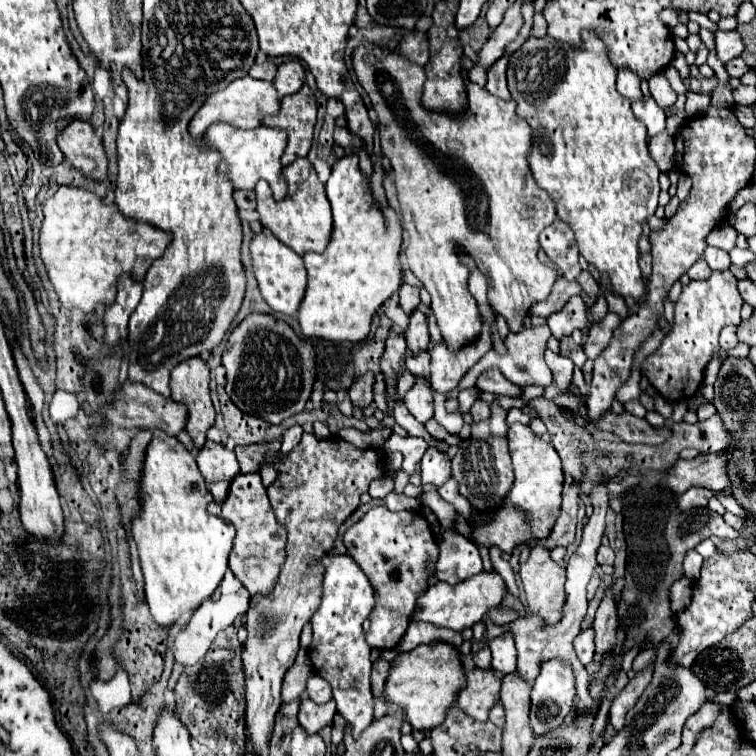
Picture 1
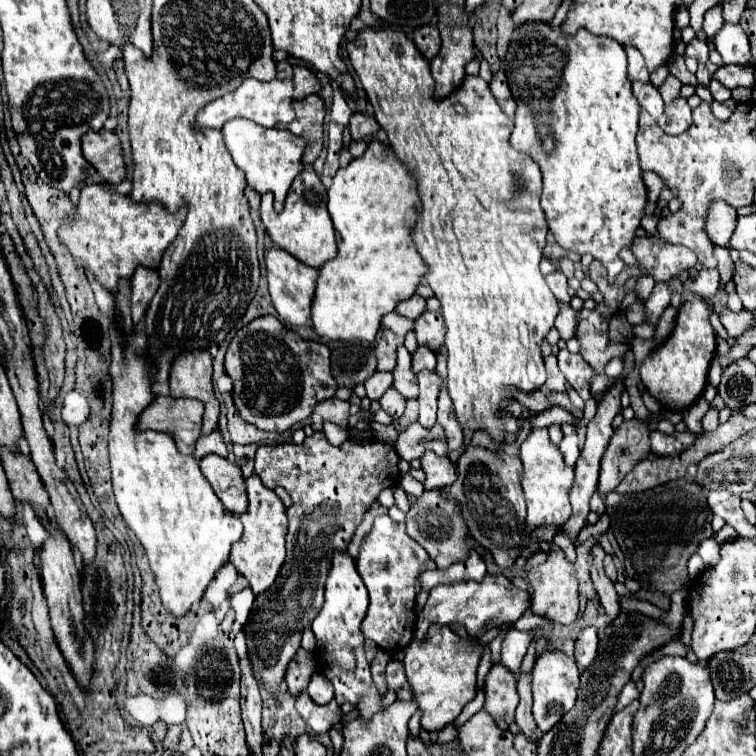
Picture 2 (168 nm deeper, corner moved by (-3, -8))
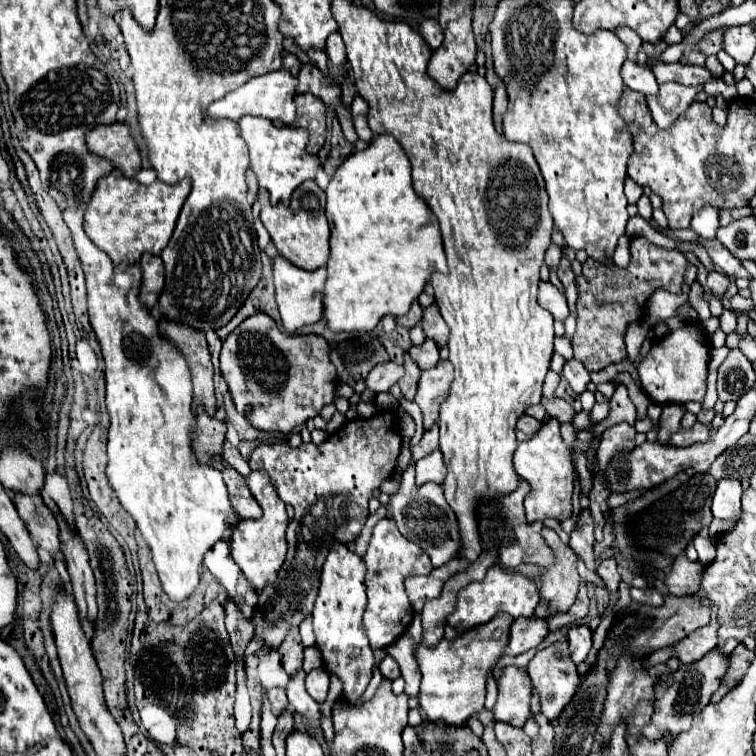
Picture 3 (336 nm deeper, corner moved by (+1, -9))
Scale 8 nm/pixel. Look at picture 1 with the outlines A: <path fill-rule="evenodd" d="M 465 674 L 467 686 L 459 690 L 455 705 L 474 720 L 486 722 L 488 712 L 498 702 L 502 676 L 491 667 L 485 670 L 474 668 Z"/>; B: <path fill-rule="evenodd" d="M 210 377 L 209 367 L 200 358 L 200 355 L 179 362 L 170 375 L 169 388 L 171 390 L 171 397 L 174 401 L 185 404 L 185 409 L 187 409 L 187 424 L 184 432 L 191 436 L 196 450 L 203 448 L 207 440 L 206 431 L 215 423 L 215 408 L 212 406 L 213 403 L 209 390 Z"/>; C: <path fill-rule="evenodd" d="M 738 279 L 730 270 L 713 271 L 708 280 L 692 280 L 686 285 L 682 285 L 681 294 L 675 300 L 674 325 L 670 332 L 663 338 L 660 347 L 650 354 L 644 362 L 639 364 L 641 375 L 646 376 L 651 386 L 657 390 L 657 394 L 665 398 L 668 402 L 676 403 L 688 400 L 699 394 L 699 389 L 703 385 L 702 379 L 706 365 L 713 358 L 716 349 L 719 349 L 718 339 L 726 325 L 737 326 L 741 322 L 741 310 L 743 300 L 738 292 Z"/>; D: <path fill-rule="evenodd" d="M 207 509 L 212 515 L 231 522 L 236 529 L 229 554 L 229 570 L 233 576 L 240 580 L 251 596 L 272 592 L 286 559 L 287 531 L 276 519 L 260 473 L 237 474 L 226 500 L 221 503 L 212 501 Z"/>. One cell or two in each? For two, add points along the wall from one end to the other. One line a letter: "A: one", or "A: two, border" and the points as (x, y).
A: one
B: one
C: one
D: one

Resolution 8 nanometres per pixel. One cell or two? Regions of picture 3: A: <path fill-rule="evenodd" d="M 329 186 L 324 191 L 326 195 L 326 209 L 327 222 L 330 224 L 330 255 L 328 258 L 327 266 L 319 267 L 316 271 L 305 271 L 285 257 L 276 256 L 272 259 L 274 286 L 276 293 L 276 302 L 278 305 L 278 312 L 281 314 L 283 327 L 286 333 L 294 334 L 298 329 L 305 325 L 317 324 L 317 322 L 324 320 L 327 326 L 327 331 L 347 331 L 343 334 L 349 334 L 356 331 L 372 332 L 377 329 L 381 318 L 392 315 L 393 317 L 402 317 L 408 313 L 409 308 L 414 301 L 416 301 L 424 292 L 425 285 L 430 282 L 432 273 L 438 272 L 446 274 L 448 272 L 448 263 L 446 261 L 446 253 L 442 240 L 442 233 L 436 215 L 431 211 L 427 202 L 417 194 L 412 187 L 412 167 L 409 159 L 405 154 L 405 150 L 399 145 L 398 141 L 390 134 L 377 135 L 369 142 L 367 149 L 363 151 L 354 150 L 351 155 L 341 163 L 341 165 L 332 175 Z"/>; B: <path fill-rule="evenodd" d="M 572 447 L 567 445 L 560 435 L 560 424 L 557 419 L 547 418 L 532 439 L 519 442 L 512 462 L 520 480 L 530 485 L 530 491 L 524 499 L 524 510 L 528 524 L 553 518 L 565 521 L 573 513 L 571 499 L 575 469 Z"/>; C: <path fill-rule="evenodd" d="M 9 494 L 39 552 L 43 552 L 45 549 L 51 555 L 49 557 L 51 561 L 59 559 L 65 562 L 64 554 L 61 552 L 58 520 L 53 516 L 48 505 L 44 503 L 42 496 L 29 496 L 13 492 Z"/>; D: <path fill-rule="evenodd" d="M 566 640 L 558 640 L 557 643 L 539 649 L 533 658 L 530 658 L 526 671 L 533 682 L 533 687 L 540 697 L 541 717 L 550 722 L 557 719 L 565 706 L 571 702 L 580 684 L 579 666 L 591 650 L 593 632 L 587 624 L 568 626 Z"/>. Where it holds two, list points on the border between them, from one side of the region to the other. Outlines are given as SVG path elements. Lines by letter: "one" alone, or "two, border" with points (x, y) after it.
A: two, border (326, 266), (327, 275), (323, 287), (324, 319)
B: one
C: one
D: two, border (566, 639), (571, 659), (578, 667)

